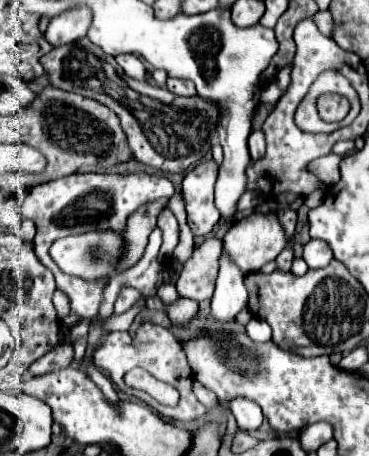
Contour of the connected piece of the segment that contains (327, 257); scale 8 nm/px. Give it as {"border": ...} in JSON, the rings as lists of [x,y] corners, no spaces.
{"border":[[[310,239],[304,245],[304,261],[308,263],[310,269],[318,269],[318,267],[326,267],[332,261],[332,249],[328,247],[326,241],[322,239]]]}

